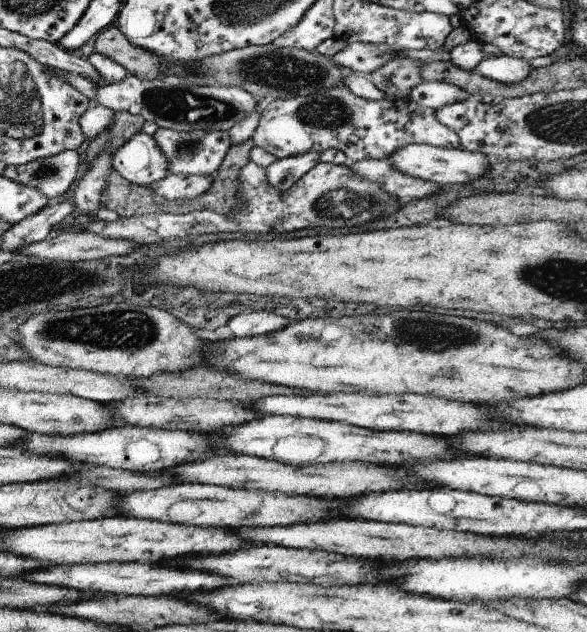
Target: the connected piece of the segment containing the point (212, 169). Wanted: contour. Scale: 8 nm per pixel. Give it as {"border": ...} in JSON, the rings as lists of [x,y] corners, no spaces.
{"border":[[[157,128],[153,137],[157,141],[163,155],[169,161],[169,172],[181,175],[215,176],[223,158],[231,145],[228,131],[195,131],[180,132],[169,128]]]}

